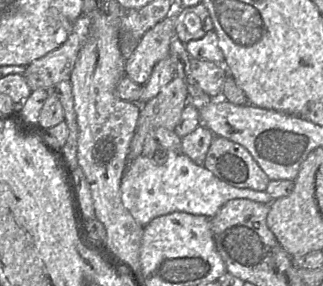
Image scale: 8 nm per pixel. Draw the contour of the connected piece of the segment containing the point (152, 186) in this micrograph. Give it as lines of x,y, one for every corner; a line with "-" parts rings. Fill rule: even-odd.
169,151
168,159
164,164
158,164
142,154
128,162
120,183
120,196
124,207
142,226
158,216
175,211
211,218
232,199
245,198
265,204
270,204
273,200
265,191
228,185
181,151

